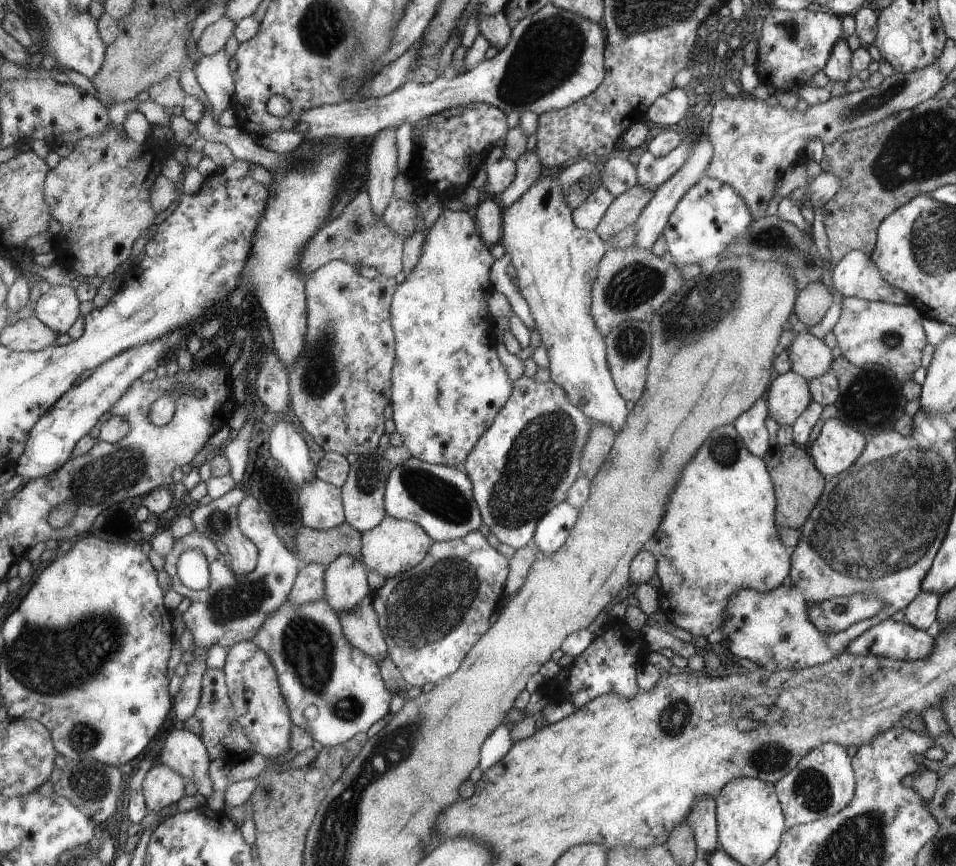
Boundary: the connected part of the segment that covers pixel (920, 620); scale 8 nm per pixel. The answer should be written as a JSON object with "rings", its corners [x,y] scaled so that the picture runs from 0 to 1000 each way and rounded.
{"rings":[[[963,682],[946,704],[945,717],[956,725],[969,729],[980,718],[983,687]]]}

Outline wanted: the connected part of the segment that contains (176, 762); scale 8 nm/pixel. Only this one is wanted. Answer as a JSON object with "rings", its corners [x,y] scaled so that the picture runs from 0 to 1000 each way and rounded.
{"rings":[[[180,838],[172,859],[167,867],[167,880],[189,894],[192,905],[204,901],[206,915],[220,924],[224,908],[218,898],[218,887],[222,881],[210,851],[190,838]]]}

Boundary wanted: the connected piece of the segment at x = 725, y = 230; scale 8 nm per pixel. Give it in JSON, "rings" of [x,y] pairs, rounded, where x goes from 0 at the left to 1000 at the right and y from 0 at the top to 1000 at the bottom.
{"rings":[[[735,204],[707,237],[694,266],[698,279],[698,298],[714,308],[732,305],[737,309],[749,303],[750,296],[787,256],[787,244],[779,230],[763,212],[751,207]]]}

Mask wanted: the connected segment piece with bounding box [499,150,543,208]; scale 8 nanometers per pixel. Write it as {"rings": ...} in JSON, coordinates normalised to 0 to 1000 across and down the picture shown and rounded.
{"rings":[[[560,173],[548,176],[538,186],[541,194],[538,208],[522,229],[526,240],[538,236],[559,212],[568,193]]]}

